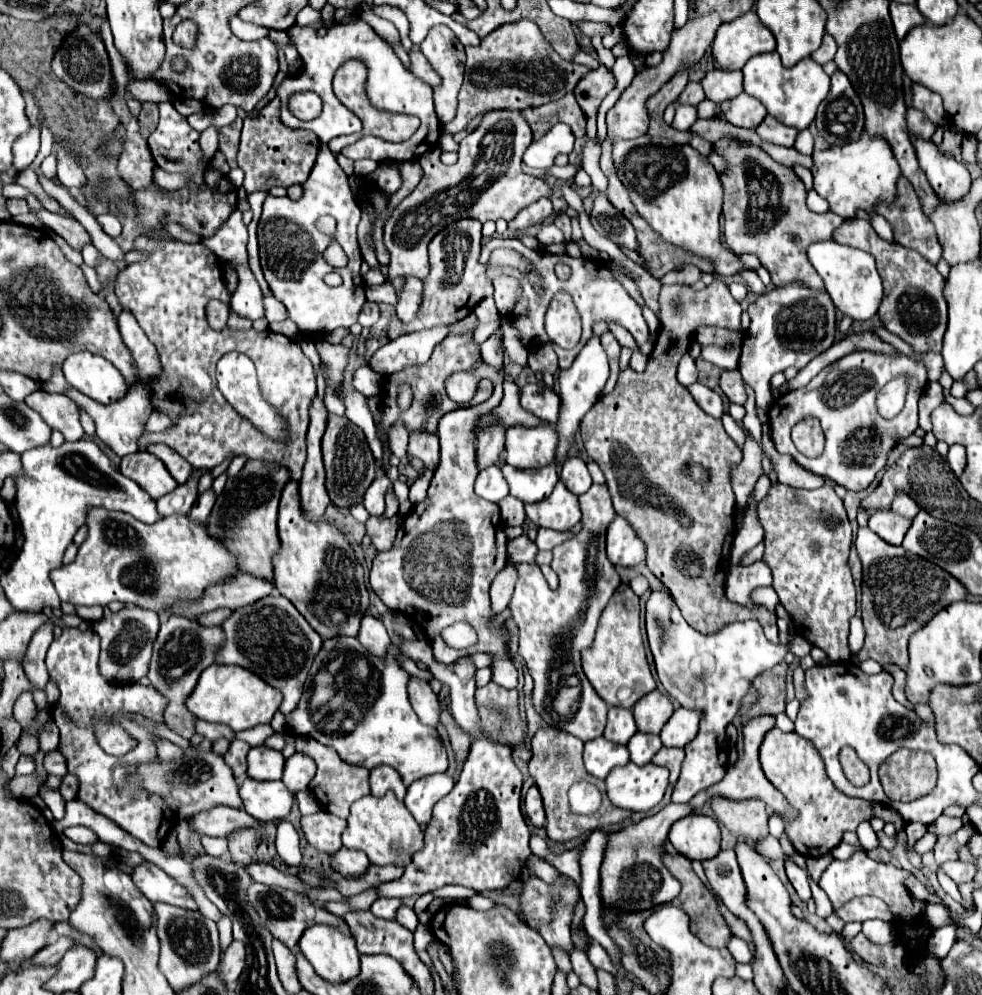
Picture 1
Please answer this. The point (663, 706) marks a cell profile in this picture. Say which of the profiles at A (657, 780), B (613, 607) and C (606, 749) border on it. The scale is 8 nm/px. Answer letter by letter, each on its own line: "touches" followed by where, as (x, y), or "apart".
A: apart
B: touches (642, 697)
C: apart

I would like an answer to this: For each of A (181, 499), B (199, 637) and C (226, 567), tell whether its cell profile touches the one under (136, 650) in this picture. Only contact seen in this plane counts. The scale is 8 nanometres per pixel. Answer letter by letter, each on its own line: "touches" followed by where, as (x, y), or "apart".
A: apart
B: touches (152, 647)
C: touches (148, 609)

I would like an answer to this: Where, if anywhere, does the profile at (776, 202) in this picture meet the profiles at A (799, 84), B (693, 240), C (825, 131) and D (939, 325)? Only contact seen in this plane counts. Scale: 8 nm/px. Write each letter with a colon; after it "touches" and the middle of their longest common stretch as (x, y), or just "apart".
A: apart
B: touches (723, 192)
C: apart
D: touches (837, 227)

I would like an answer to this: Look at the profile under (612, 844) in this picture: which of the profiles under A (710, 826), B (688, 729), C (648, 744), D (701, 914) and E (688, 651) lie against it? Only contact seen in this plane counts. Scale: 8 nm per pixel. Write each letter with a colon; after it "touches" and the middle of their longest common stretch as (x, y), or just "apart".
A: touches (678, 819)
B: apart
C: apart
D: touches (672, 875)
E: touches (679, 802)

